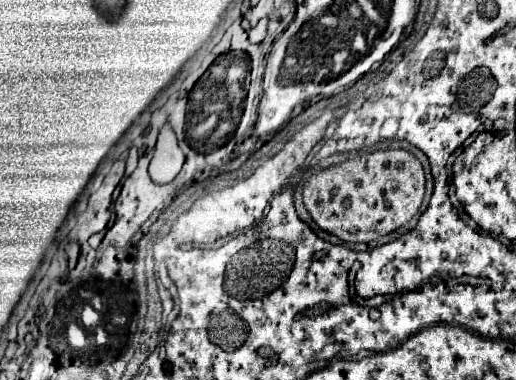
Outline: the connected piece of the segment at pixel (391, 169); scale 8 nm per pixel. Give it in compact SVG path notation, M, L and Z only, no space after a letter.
M378 149L360 153L324 171L310 175L302 187L304 207L314 223L350 243L376 241L410 221L424 197L424 171L420 161L404 149Z

